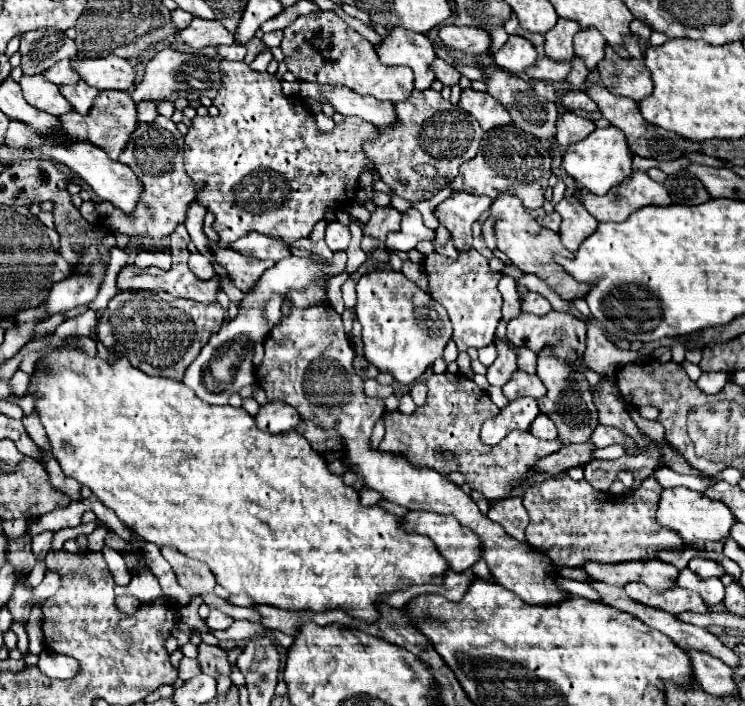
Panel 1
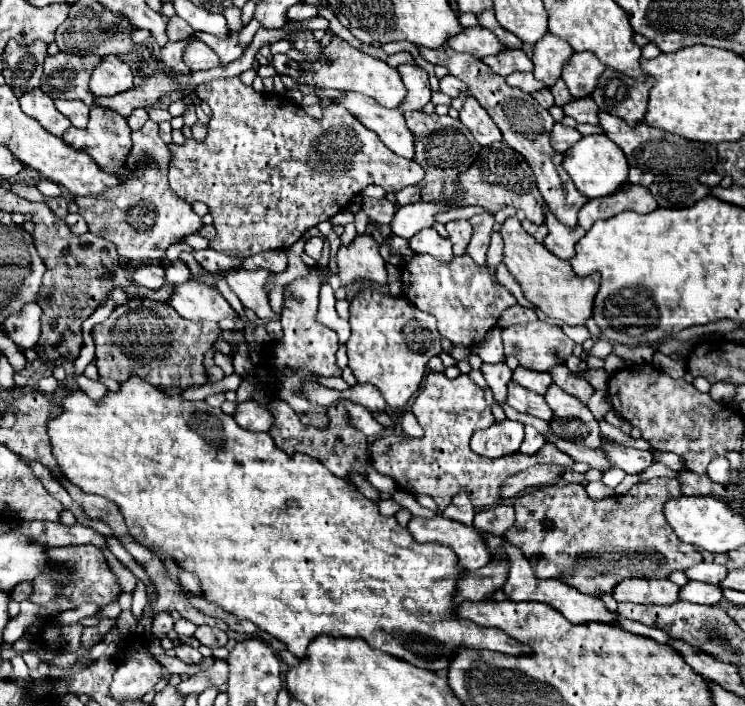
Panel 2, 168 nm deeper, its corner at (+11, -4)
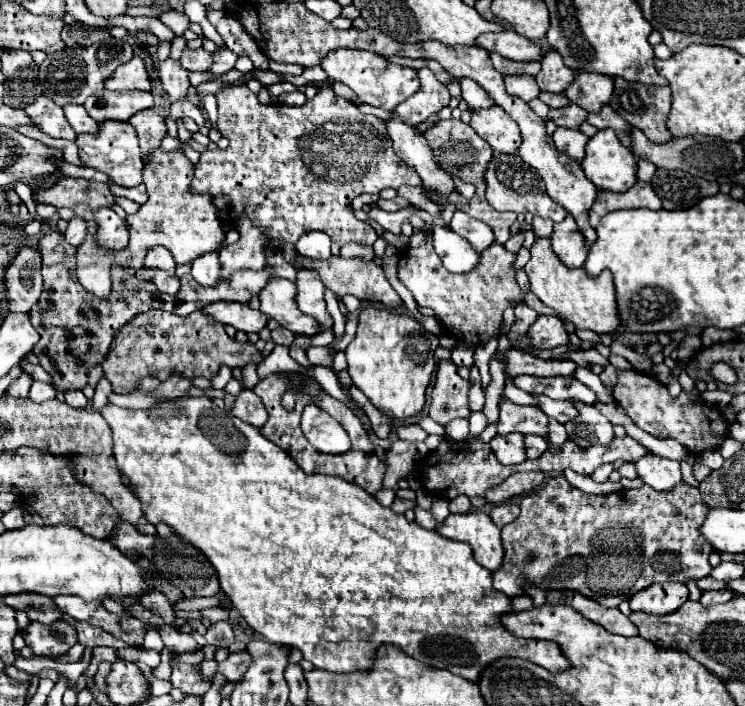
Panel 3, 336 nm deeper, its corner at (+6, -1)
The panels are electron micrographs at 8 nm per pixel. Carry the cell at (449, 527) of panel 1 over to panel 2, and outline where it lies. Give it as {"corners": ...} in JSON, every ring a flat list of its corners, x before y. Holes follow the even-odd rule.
{"corners":[[435,515,431,519,411,517,407,529,417,541,451,547,457,555,457,565,465,571,477,571,491,561,491,553,475,527]]}

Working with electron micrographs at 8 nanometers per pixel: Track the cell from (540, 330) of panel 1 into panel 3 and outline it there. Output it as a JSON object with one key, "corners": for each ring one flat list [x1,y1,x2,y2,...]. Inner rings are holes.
{"corners":[[538,316,538,320,528,330,528,344,538,350,556,348,568,342,568,332,558,316]]}

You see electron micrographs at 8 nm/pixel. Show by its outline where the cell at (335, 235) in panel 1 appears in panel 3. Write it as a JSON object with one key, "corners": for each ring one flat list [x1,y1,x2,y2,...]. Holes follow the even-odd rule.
{"corners":[[306,232,304,236,300,236,298,244,296,244,296,252,300,256,312,258,312,260,326,260,330,258,330,236,326,236,324,232]]}

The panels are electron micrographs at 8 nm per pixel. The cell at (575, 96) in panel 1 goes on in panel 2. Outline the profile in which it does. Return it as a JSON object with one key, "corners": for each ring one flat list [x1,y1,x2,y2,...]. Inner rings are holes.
{"corners":[[571,99,567,105,563,105,565,115,571,115,577,119,577,123,589,123,589,125,599,125,597,111,599,107,593,103,593,99]]}

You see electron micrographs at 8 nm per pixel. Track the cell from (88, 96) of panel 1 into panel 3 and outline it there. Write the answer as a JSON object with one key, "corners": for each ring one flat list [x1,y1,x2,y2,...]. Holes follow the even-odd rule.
{"corners":[[66,104,66,106,64,106,64,114,66,114,66,120,70,122,70,126,74,128,76,134,86,134,86,132,94,134,94,132,98,132,98,122,94,122,94,120,86,114,84,106]]}

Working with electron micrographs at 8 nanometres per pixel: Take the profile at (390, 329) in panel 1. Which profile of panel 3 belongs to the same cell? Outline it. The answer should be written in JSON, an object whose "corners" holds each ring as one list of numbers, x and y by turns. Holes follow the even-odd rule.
{"corners":[[364,308,358,318,356,338,346,348,348,374,358,390,386,416,396,422,408,420,422,412,426,402,426,388,432,370,436,368,434,350,438,336,424,334,422,324,408,314]]}

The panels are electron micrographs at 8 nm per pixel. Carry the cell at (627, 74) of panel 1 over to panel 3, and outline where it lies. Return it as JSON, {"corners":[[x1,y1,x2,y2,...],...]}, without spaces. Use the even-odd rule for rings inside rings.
{"corners":[[622,78,614,80,614,96,610,100,610,106,628,120,634,128,642,130,652,142,670,142,672,134,666,128,666,116,670,114,670,88,668,86,648,86,638,82,626,82]]}

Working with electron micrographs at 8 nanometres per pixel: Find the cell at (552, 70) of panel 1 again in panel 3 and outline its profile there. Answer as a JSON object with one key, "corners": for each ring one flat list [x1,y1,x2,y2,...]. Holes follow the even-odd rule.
{"corners":[[504,76,504,84,506,84,506,92,526,102,530,102,532,98,538,98,540,94,538,84,534,82,534,76]]}

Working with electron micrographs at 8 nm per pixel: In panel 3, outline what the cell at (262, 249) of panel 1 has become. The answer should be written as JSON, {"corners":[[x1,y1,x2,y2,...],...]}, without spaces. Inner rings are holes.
{"corners":[[210,252,210,254,204,254,200,256,198,260,192,262,192,270,190,270,190,276,200,282,202,286,214,286,218,284,220,280,220,264,218,264,218,254,216,252]]}

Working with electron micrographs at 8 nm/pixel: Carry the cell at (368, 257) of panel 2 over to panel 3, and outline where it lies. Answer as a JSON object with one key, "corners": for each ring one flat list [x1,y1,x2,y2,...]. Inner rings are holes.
{"corners":[[332,256,328,260,310,260,310,258,304,258,300,262,300,266,296,266,296,268,298,270,314,270,314,272,318,272,320,280,324,282,324,286,328,290,332,290,336,296,352,294,352,296,356,296,360,300,366,300,366,302,380,302,388,310,396,310,396,308,400,308,404,304,402,298,394,292,394,288,386,280,382,266,378,266,374,262,364,262,360,258,346,260,346,258,340,258,340,256]]}

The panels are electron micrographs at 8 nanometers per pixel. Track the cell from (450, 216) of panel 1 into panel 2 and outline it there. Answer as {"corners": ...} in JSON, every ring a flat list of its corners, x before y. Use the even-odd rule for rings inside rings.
{"corners":[[459,219,459,221,449,221,445,227,447,227,449,239,453,243,453,255,463,255,467,243,471,239,471,223,467,219]]}

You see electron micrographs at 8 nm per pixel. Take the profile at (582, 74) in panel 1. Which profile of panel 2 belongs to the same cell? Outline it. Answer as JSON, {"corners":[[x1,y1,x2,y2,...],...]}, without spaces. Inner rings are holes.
{"corners":[[557,79,557,83,551,87,551,93,555,97,555,105,563,107,565,103,571,101,571,95,569,95,569,89,565,87,565,81,563,79]]}

